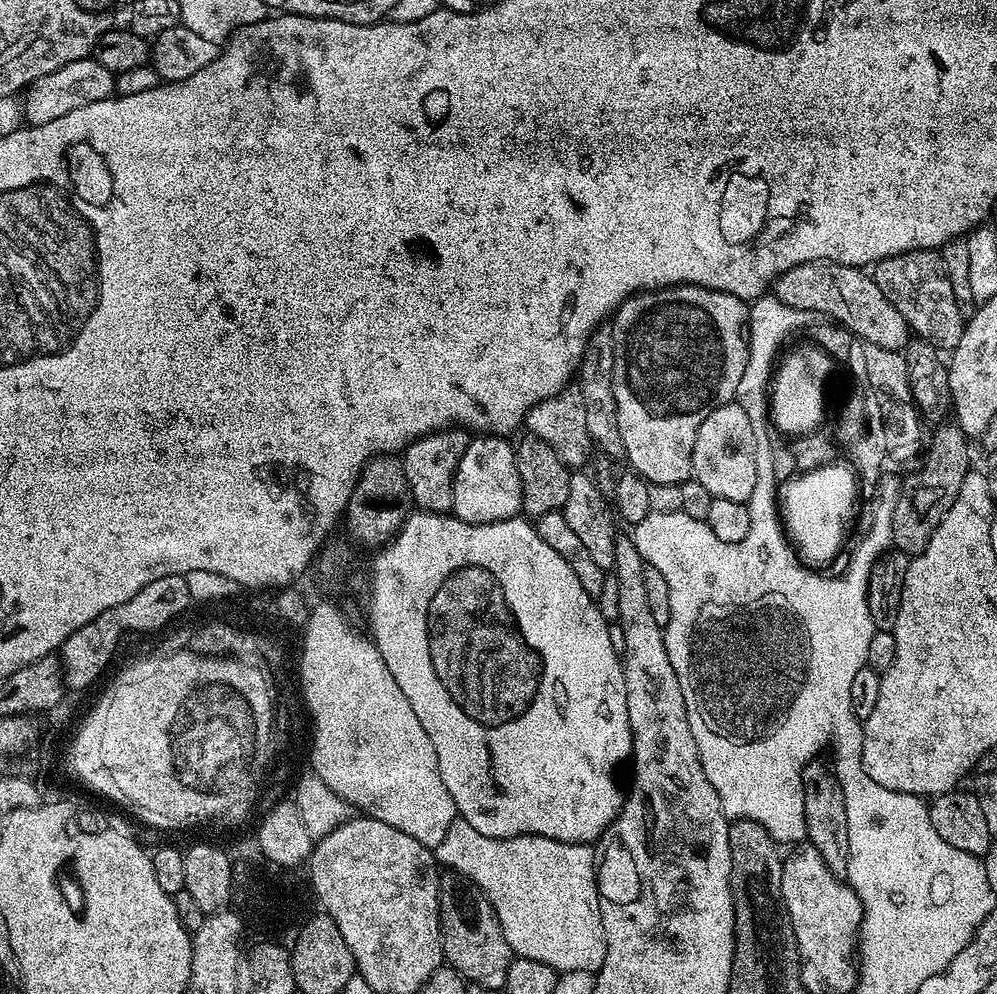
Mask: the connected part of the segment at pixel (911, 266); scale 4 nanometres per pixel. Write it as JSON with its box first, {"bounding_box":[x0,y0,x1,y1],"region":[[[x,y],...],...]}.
{"bounding_box":[871,248,966,350],"region":[[[931,248],[910,250],[879,260],[871,269],[872,280],[886,294],[886,299],[919,339],[933,344],[937,350],[951,350],[958,346],[964,333],[966,317],[960,311],[960,303],[954,286],[947,276],[946,266],[939,251]]]}

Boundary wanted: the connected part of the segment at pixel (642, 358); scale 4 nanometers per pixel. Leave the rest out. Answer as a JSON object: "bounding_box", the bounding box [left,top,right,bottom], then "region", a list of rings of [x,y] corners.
{"bounding_box":[610,284,750,484],"region":[[[682,284],[674,288],[658,288],[655,292],[637,292],[616,309],[610,320],[614,340],[614,401],[617,402],[618,430],[624,443],[624,456],[629,460],[631,471],[637,472],[649,484],[681,484],[692,476],[692,455],[694,442],[698,438],[698,426],[706,422],[708,415],[723,404],[729,403],[742,382],[750,345],[746,339],[749,305],[734,294],[726,294],[709,288],[695,288],[692,284]]]}

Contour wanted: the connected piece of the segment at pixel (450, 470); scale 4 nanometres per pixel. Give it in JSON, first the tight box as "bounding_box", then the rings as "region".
{"bounding_box":[402,426,469,514],"region":[[[453,426],[420,436],[404,449],[402,463],[408,483],[408,494],[411,503],[419,511],[439,512],[441,514],[452,512],[454,474],[458,470],[458,462],[462,462],[462,454],[468,449],[469,439],[469,429]]]}

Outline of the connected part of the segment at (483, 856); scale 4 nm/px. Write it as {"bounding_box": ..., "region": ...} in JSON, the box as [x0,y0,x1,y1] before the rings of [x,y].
{"bounding_box":[434,830,606,973],"region":[[[453,830],[446,834],[446,838],[434,849],[434,855],[445,869],[459,874],[472,881],[481,892],[487,896],[496,912],[498,922],[502,926],[502,934],[506,942],[512,947],[513,953],[519,958],[530,958],[534,962],[546,962],[546,966],[556,969],[557,973],[569,972],[570,970],[590,970],[597,973],[606,958],[606,934],[602,926],[602,914],[600,913],[600,892],[596,889],[596,866],[598,857],[592,844],[567,844],[561,840],[551,840],[545,836],[515,836],[513,840],[499,841],[500,856],[495,856],[488,847],[489,841],[482,834],[464,830],[459,836],[459,831]]]}

